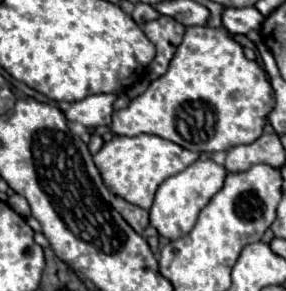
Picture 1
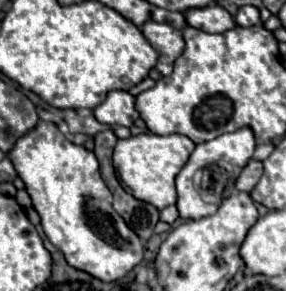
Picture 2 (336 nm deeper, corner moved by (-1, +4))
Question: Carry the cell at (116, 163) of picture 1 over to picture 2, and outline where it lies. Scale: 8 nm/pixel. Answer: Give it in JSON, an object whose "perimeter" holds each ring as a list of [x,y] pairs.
{"perimeter":[[[136,135],[130,139],[120,139],[114,147],[114,169],[128,191],[146,203],[152,203],[156,209],[164,209],[166,205],[174,205],[178,201],[174,177],[180,173],[190,153],[194,151],[194,143],[186,135]]]}

